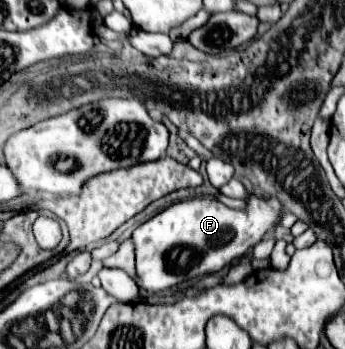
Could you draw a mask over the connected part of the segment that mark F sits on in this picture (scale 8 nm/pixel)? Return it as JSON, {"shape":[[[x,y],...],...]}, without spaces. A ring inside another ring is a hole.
{"shape":[[[249,193],[245,203],[245,209],[229,209],[207,197],[185,199],[139,225],[133,231],[139,285],[147,291],[167,291],[187,279],[217,273],[243,257],[275,229],[283,213],[283,205],[277,197],[255,197]]]}

